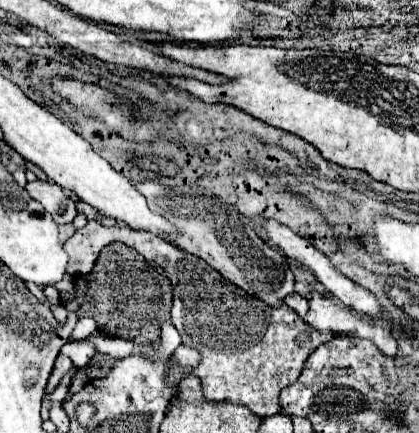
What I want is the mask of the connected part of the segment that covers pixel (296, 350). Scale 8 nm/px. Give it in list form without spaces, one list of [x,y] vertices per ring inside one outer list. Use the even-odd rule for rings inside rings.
[[[88,221],[64,243],[64,251],[70,257],[68,273],[72,273],[72,277],[90,273],[102,247],[112,241],[122,241],[128,247],[134,247],[148,263],[164,269],[174,293],[172,323],[182,337],[182,345],[194,347],[202,355],[202,361],[192,371],[184,371],[180,365],[168,369],[164,381],[174,389],[172,403],[180,397],[182,379],[196,375],[202,381],[204,399],[208,403],[238,403],[260,417],[274,415],[274,399],[278,399],[278,393],[284,387],[300,377],[306,357],[320,345],[332,341],[328,331],[312,329],[288,305],[270,307],[260,299],[250,297],[200,257],[186,253],[148,231],[104,227],[98,221]]]

